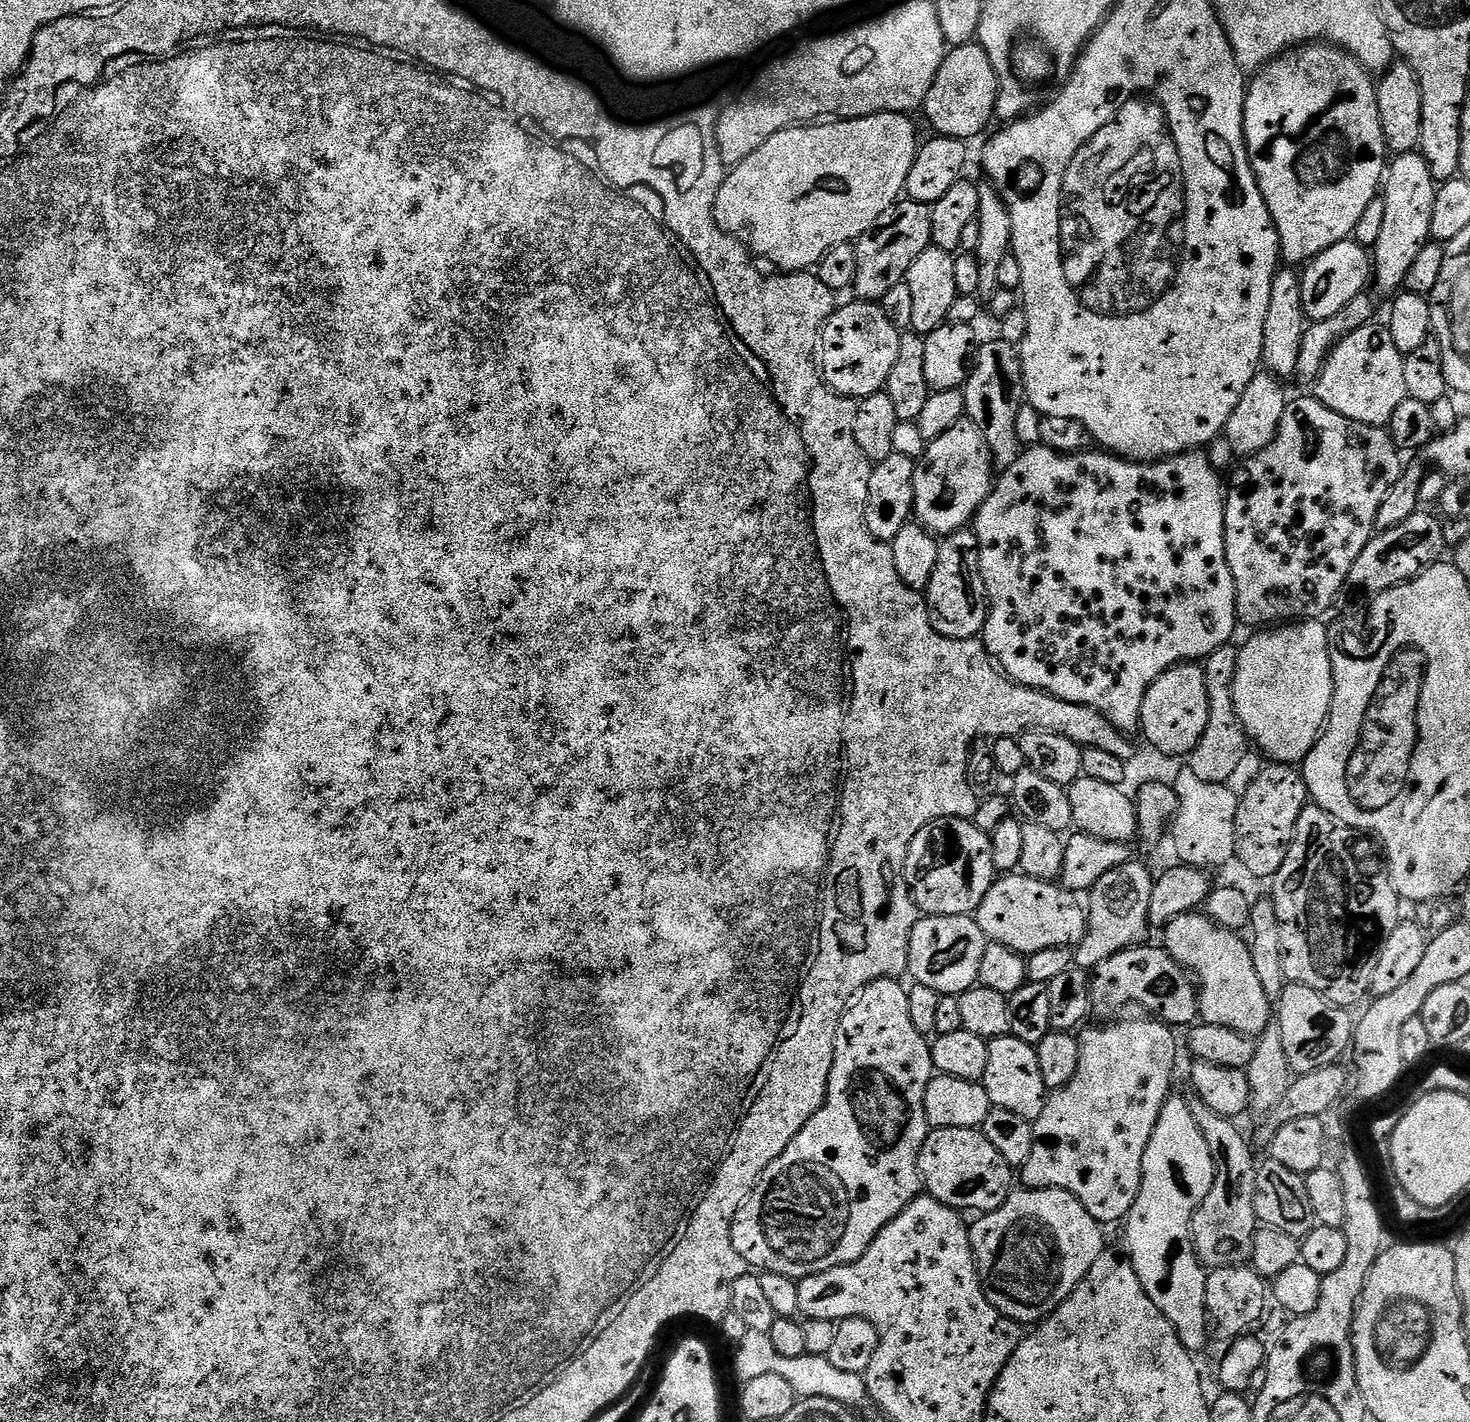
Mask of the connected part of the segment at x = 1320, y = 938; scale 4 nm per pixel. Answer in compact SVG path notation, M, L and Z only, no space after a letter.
M1309 803L1302 810L1302 818L1298 818L1294 842L1286 854L1286 862L1282 862L1271 884L1270 898L1274 902L1282 930L1285 977L1291 983L1318 990L1318 994L1330 998L1330 1002L1340 1008L1352 1010L1359 1000L1367 1001L1372 991L1374 969L1378 966L1382 946L1386 946L1386 938L1394 934L1402 919L1400 895L1391 884L1377 845L1367 835L1335 820L1317 804Z

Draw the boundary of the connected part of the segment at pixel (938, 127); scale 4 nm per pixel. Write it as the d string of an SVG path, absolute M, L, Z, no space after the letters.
M983 54L951 64L941 68L936 76L922 112L923 115L928 115L937 137L948 142L964 142L960 140L972 140L975 136L982 135L987 130L988 123L994 120L1000 87L994 66L990 66L987 56Z

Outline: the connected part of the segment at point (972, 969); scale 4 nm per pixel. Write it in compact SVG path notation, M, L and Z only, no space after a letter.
M924 916L910 934L908 972L915 983L930 986L941 996L959 996L977 987L986 941L972 916Z

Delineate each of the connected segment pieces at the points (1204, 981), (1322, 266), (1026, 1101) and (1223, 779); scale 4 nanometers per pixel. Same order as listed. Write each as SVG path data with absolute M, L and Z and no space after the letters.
M1203 911L1187 912L1174 918L1163 929L1162 946L1194 977L1198 985L1200 998L1199 1019L1206 1024L1226 1026L1230 1030L1238 1030L1244 1036L1259 1038L1268 1025L1274 1020L1273 1001L1266 998L1266 990L1262 990L1262 982L1258 978L1258 970L1254 970L1254 958L1250 958L1248 940L1240 932L1231 932L1216 923Z
M1349 238L1330 246L1303 269L1300 289L1304 315L1309 321L1334 318L1365 291L1374 276L1374 260L1369 249Z
M1011 1034L988 1041L986 1074L983 1081L986 1094L990 1094L993 1108L1011 1110L1021 1118L1035 1122L1046 1106L1050 1089L1042 1082L1042 1069L1038 1066L1035 1044L1022 1042L1022 1038Z
M1231 643L1222 645L1202 664L1206 678L1206 694L1210 698L1209 721L1201 740L1186 760L1187 767L1192 768L1195 776L1202 778L1202 782L1227 784L1242 756L1250 751L1248 735L1244 733L1242 722L1234 710L1234 674L1238 670L1238 651L1232 647Z

